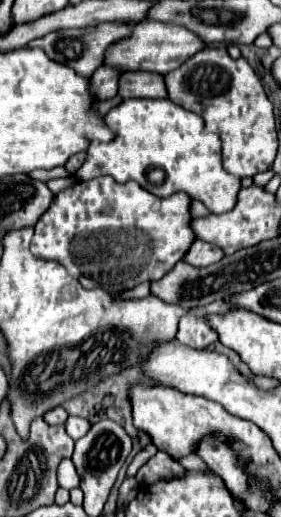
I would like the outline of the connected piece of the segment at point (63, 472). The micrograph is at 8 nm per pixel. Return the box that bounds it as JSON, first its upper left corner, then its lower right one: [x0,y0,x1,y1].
[58,459,78,489]

